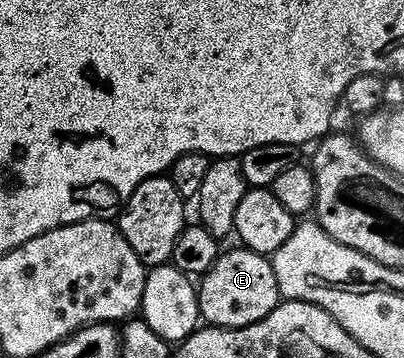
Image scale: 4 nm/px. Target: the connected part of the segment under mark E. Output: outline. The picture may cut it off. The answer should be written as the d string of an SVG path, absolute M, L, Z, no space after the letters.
M234 247L228 251L220 252L219 257L209 267L209 271L202 274L198 282L199 315L208 326L221 329L236 329L257 323L269 315L280 303L279 288L277 287L277 275L273 271L270 260L264 254L254 253L252 249Z

